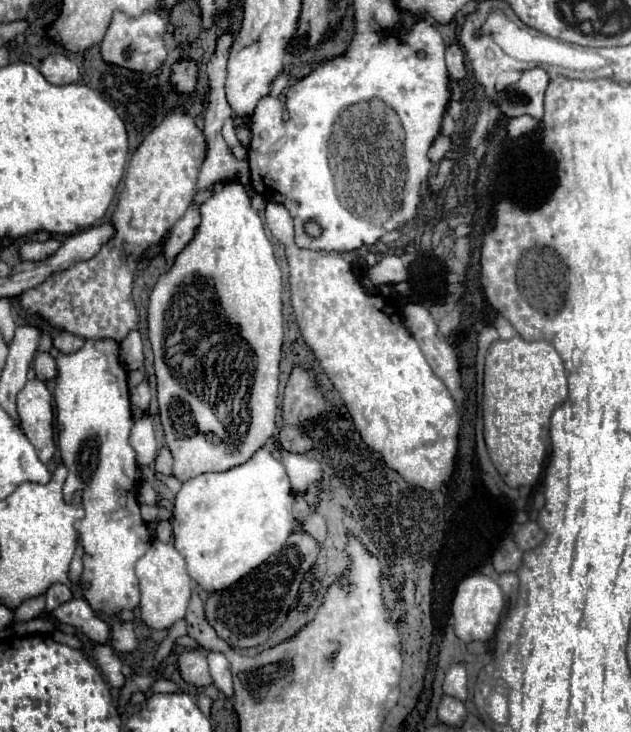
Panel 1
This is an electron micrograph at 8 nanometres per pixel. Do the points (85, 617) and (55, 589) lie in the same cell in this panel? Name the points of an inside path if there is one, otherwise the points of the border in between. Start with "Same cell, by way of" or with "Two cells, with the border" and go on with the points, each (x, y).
Two cells, with the border (51, 613), (54, 610), (56, 610), (56, 608), (61, 607), (62, 604), (69, 602), (73, 597)

